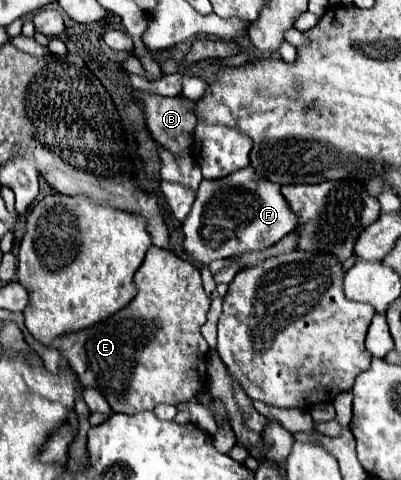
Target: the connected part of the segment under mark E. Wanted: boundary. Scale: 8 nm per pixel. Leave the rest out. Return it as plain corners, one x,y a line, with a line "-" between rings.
151,246
145,256
145,262
135,272
135,284
139,292
129,306
99,324
59,336
51,342
51,348
59,350
61,356
67,358
71,368
77,372
81,384
85,388
99,390
109,402
111,410
123,414
153,410
157,404
177,406
181,402
191,400
195,392
199,392
206,384
206,381
203,381
206,380
206,374
199,374
197,364
201,360
205,362
205,355
210,349
199,328
207,320
211,300
207,298
201,286
199,270
191,262
177,258
173,252
165,252
157,246

